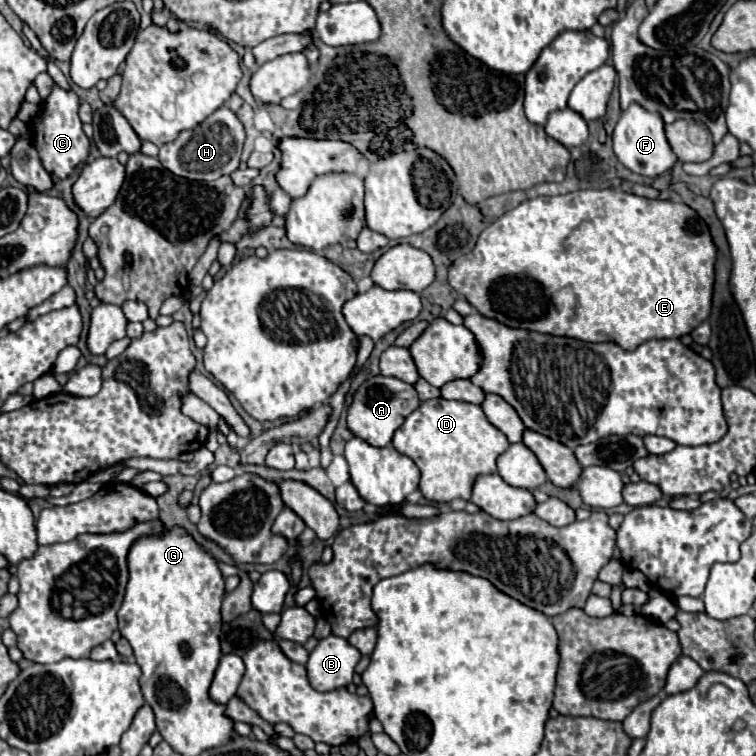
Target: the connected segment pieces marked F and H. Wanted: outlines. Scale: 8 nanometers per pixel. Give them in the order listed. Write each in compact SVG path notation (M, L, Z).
M632 102L618 118L614 132L612 132L612 140L614 140L614 154L618 156L618 160L632 172L654 178L666 170L670 170L676 164L676 154L672 152L668 138L666 138L666 130L664 130L664 118L658 112L650 112L646 108L642 108L640 104Z
M220 106L212 116L208 116L202 124L198 124L192 130L180 132L180 136L174 142L168 142L160 146L158 160L166 170L170 170L176 176L188 178L188 180L214 180L224 174L232 174L240 166L242 146L246 140L244 126L240 118L226 106Z

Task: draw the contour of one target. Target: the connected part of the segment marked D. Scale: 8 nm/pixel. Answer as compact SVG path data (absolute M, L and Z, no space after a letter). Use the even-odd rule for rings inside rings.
M444 398L422 402L406 418L406 422L396 430L392 444L398 452L402 452L414 460L414 464L420 468L420 474L422 474L420 492L424 494L426 500L438 502L438 504L440 502L446 504L454 498L470 500L474 480L482 474L494 474L498 470L496 468L498 456L504 454L510 446L510 442L506 442L506 436L500 430L494 430L494 426L490 426L490 422L488 422L488 418L480 406L470 406L466 402L450 402Z

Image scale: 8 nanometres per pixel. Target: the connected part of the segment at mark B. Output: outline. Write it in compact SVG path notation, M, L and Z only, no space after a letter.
M330 634L328 638L322 638L310 652L306 662L308 680L318 692L348 686L352 682L358 660L360 652L346 638Z

